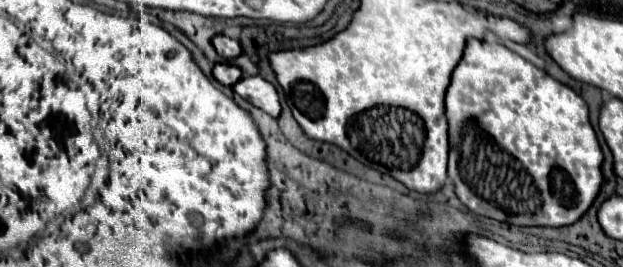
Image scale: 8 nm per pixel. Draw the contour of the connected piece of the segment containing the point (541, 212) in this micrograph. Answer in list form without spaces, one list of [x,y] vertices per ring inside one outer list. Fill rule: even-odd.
[[[468,39],[466,51],[464,51],[462,59],[458,61],[456,69],[452,71],[452,79],[446,89],[446,119],[448,119],[448,141],[450,141],[448,177],[454,181],[458,199],[470,211],[474,211],[478,215],[484,215],[484,217],[490,217],[496,221],[504,221],[510,225],[542,225],[542,227],[552,225],[552,223],[548,223],[548,219],[554,219],[554,227],[562,227],[562,225],[572,225],[574,221],[578,221],[586,213],[586,209],[592,205],[594,197],[600,191],[602,151],[600,151],[596,133],[594,133],[590,119],[588,119],[586,101],[578,93],[574,93],[570,87],[552,79],[544,69],[538,69],[536,65],[532,65],[530,61],[526,61],[524,57],[520,57],[518,53],[510,51],[508,47],[504,47],[500,43],[486,43],[480,39]]]

